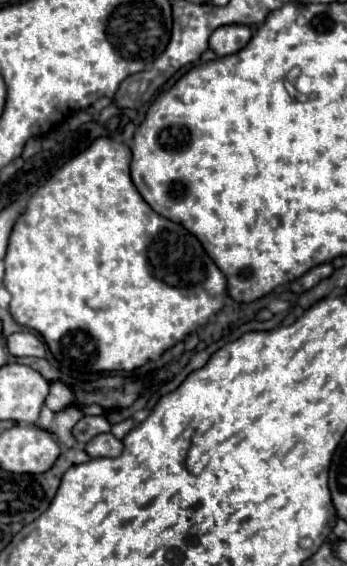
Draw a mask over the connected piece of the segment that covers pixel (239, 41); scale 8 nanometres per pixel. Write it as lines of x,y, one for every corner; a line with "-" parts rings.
242,24
220,26
210,36
210,50
214,50
218,56
230,56
242,50
250,38
252,38
252,32
248,26
242,26

